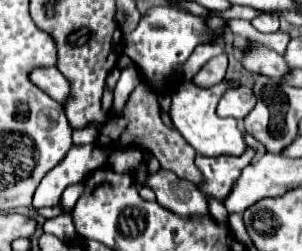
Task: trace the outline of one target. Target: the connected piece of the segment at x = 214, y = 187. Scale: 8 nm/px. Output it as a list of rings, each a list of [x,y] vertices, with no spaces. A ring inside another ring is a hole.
[[[247,147],[243,155],[233,157],[233,155],[219,155],[219,157],[203,157],[197,155],[195,165],[205,177],[205,183],[199,187],[201,193],[211,193],[211,197],[227,197],[239,179],[241,171],[253,161],[257,151],[253,147]]]

